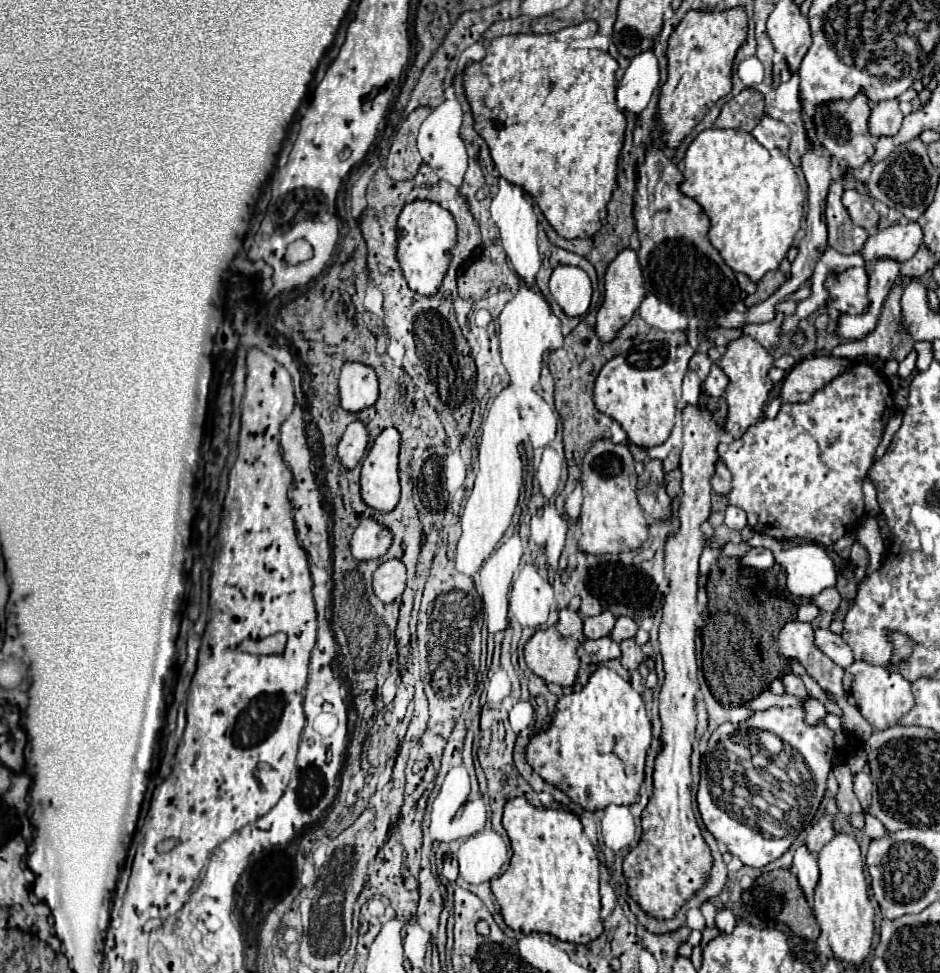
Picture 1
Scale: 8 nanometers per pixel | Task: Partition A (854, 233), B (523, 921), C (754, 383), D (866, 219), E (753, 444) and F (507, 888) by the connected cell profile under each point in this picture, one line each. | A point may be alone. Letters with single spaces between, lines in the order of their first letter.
A
B F
C
D
E

